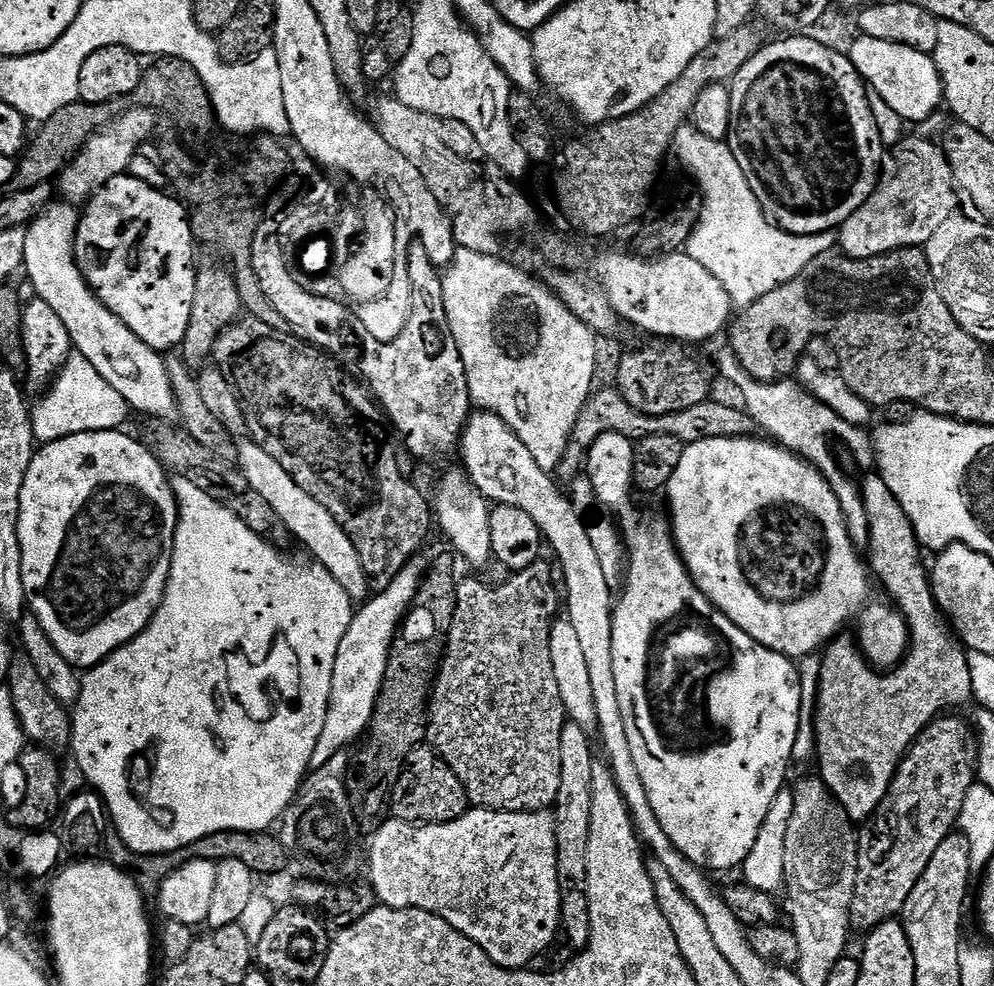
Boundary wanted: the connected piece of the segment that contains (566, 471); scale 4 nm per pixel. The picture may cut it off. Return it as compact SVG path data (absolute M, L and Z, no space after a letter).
M597 387L578 414L578 422L568 440L568 449L564 451L564 456L560 459L558 476L561 481L564 481L574 479L579 472L581 475L582 465L585 463L588 451L595 446L598 438L602 438L602 434L611 432L622 434L628 442L650 438L654 434L670 434L670 438L678 438L687 446L694 442L702 442L706 438L752 436L756 431L757 427L752 420L752 415L744 411L743 407L736 405L735 408L732 404L719 404L715 398L706 399L698 406L690 406L690 410L682 410L678 414L647 416L634 410L634 406L630 406L630 402L622 398L619 388Z

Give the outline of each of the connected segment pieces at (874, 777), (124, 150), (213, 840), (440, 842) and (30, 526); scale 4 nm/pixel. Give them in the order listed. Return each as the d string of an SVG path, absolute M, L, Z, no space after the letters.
M878 474L862 480L860 496L864 500L868 519L866 563L871 575L884 583L885 590L893 596L891 599L895 607L903 614L908 624L910 647L901 663L891 670L881 672L865 660L857 641L853 637L851 640L848 634L837 636L820 656L822 674L816 699L814 760L815 763L820 763L819 779L824 781L824 785L830 789L834 799L842 805L853 822L867 822L876 815L876 808L886 798L898 766L904 761L904 756L912 743L920 737L920 733L941 714L949 710L960 710L956 708L973 699L968 652L932 596L929 573L920 565L922 545L916 538L916 531L906 510L902 510L898 498L894 498L890 486L886 486L886 482Z
M132 108L111 125L93 134L60 172L58 183L60 182L60 192L64 195L61 197L73 205L83 205L100 188L104 188L110 178L125 175L128 164L144 148L143 144L155 134L156 117L157 113L153 109Z
M219 832L218 834L210 834L206 838L202 838L198 842L194 842L185 848L179 848L176 852L164 852L161 856L145 856L144 877L139 877L138 883L141 892L145 897L159 897L162 882L166 882L166 878L170 878L170 874L174 874L174 870L178 870L182 866L186 866L195 860L211 860L219 862L242 862L242 866L246 866L261 877L268 876L271 872L280 872L284 868L284 860L286 861L286 853L284 845L280 843L275 835L263 832Z
M473 807L471 810L464 813L463 816L459 816L457 820L451 820L445 824L421 824L419 826L415 824L408 824L404 820L398 820L395 818L389 818L384 821L382 827L376 829L375 832L371 833L370 840L372 840L372 849L367 849L366 852L366 872L368 872L372 877L370 877L370 883L372 885L372 890L376 894L377 901L383 907L386 908L417 908L418 910L426 910L427 912L432 912L438 918L442 918L446 922L450 922L450 926L454 926L454 930L458 930L466 938L470 938L476 943L481 950L488 955L492 961L495 962L498 966L503 968L523 968L527 969L528 964L531 962L535 956L540 956L552 943L556 940L556 934L558 938L558 933L561 931L561 922L560 922L560 886L558 878L558 866L556 865L556 817L551 811L545 810L543 812L492 812L488 808L477 808Z
M124 430L74 434L43 445L33 455L30 466L26 470L26 478L22 482L20 513L16 527L20 543L18 584L21 589L24 587L24 592L28 595L28 604L32 607L29 608L31 615L38 618L38 622L42 626L42 630L46 630L50 642L54 642L54 650L58 650L58 654L62 654L62 658L66 658L66 662L70 662L73 668L87 670L96 667L107 656L117 652L123 644L129 644L152 621L152 615L162 602L170 578L178 517L180 517L180 510L176 506L176 496L172 493L169 473L160 463L160 459L152 453L152 449L148 447L147 443L140 441L139 444L134 437L127 436Z

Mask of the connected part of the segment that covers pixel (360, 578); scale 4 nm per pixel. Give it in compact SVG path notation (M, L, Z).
M255 442L240 444L238 468L252 491L262 494L262 498L270 502L270 507L273 508L274 514L278 514L286 532L288 528L290 535L297 536L308 547L311 559L330 570L330 574L334 574L334 582L338 582L338 586L346 590L353 602L367 601L370 596L370 581L362 566L362 558L358 558L354 542L350 542L346 530L338 526L334 514L330 514L330 510L326 510L322 502L314 502L314 498L310 498L310 494L306 494L306 490L302 490L302 486L298 486L298 482L294 482L294 478L286 474L286 470L282 470L282 466L278 466L278 462L274 462L274 458L266 454L266 450Z

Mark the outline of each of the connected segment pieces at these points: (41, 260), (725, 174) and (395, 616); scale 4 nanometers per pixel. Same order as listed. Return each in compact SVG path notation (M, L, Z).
M68 202L51 203L40 217L29 225L26 230L26 254L24 255L24 272L26 278L34 284L38 299L46 302L58 318L66 323L67 330L70 331L73 347L75 351L86 358L98 374L122 394L122 398L127 402L129 409L133 413L145 412L160 422L172 422L177 419L177 406L175 392L172 389L172 374L164 362L165 357L146 346L144 342L116 314L114 314L88 285L88 281L81 271L75 254L76 238L80 224L79 211Z
M685 126L678 130L676 139L672 141L671 151L674 156L676 152L681 166L696 179L695 187L703 197L703 208L697 226L689 236L686 254L690 258L694 258L694 262L702 262L702 266L706 266L706 270L710 270L710 274L714 274L714 278L718 278L718 282L722 282L722 286L730 294L732 303L737 309L743 310L750 307L754 302L758 302L758 298L770 294L770 290L790 282L798 274L802 274L802 270L806 270L806 266L810 266L810 262L814 262L814 258L818 258L818 254L831 252L837 247L838 236L835 231L813 236L795 236L777 228L765 216L764 211L760 208L760 203L756 201L755 194L752 193L746 182L738 162L727 147L722 146L721 141L706 138L697 128Z
M413 558L405 568L376 595L373 595L367 602L361 603L355 609L350 626L346 630L346 635L342 638L342 646L338 646L338 658L334 658L334 674L330 682L330 702L326 710L326 726L322 726L322 734L318 738L318 746L314 746L312 755L312 768L321 768L334 758L334 754L345 751L349 746L355 745L367 733L368 725L372 722L372 715L376 709L376 699L382 686L382 678L386 674L386 662L392 649L392 644L396 640L396 634L400 631L400 626L404 622L404 617L408 615L408 609L416 600L416 595L420 585L424 583L426 575L426 564L420 558Z

